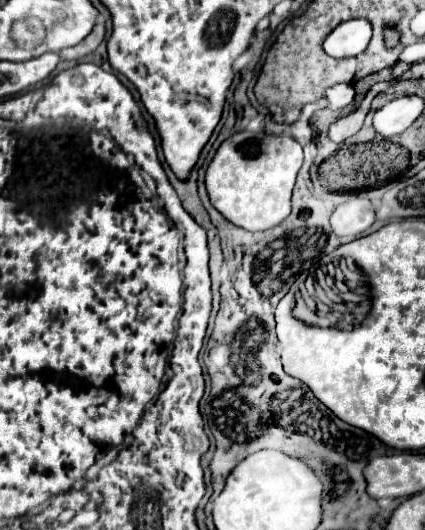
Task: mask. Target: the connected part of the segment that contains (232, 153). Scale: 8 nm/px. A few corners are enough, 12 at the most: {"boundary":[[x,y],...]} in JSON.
{"boundary":[[242,130],[206,170],[212,206],[248,232],[290,216],[302,148]]}

